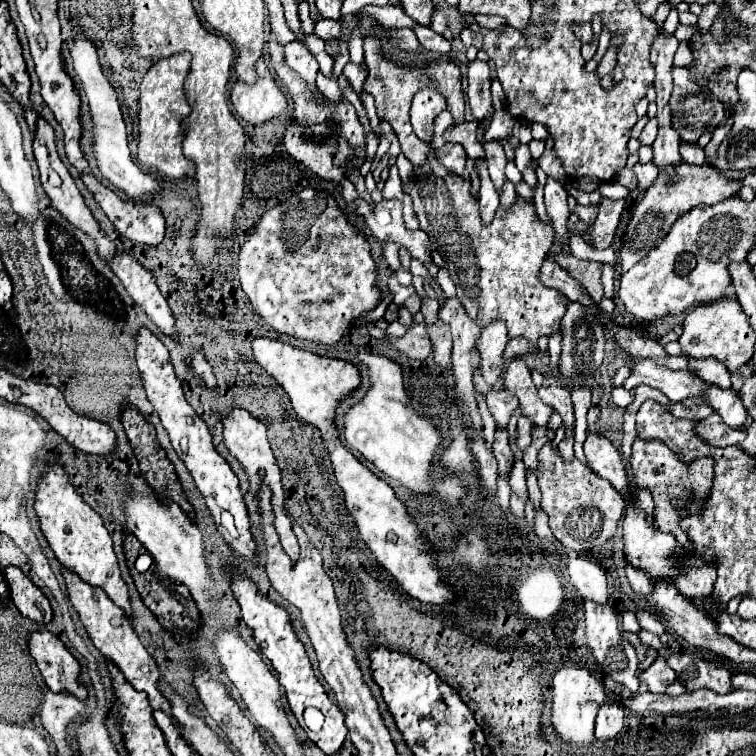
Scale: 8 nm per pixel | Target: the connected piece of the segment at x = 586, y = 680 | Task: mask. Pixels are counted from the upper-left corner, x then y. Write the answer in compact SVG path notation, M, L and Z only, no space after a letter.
M563 666L557 670L553 678L553 726L555 732L563 740L581 738L585 740L585 746L591 746L595 742L595 716L597 708L605 702L615 702L615 694L607 690L595 676L591 676L585 668L569 668Z

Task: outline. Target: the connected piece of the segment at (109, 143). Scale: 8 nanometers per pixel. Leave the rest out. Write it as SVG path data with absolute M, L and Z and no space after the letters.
M73 38L69 54L73 60L75 74L79 76L83 90L87 94L89 114L91 114L91 122L93 122L93 154L95 154L101 174L107 176L107 180L113 186L123 186L123 192L131 200L139 200L141 196L155 196L155 190L161 190L159 182L153 176L141 172L135 166L135 162L131 160L125 120L123 120L123 114L121 114L121 108L117 102L117 94L115 94L113 86L107 82L105 74L101 72L101 64L97 58L97 46L87 38Z

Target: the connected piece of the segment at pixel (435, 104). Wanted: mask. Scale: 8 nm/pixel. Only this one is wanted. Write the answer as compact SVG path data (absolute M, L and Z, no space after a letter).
M423 88L421 92L417 92L413 106L411 106L411 124L413 124L413 130L419 140L425 140L427 144L431 144L435 118L445 108L447 108L447 104L445 104L445 98L441 96L441 92L437 92L433 88Z

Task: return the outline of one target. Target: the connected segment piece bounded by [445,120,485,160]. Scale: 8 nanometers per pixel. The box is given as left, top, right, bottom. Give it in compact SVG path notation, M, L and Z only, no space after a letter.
M473 120L473 122L463 122L463 124L457 124L453 130L449 130L449 134L445 134L449 142L461 144L463 150L467 152L467 156L473 158L473 160L483 158L483 154L485 154L485 152L481 152L481 146L479 146L479 142L477 142L477 138L475 138L477 126L479 126L477 120Z

